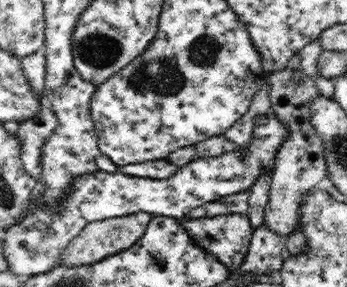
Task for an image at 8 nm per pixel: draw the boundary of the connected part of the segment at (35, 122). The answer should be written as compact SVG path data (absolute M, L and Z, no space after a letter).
M41 98L39 114L21 122L17 130L17 141L21 147L20 159L22 160L26 175L40 180L41 175L41 146L45 140L55 132L57 128L57 118L51 111L48 102Z

